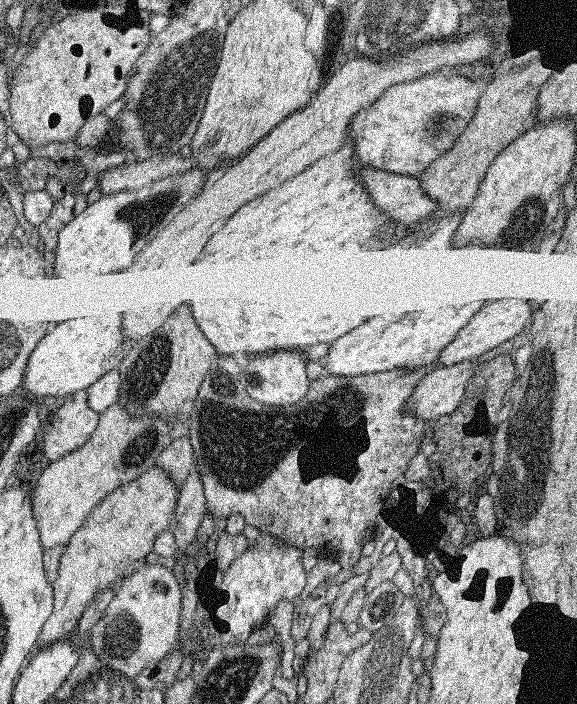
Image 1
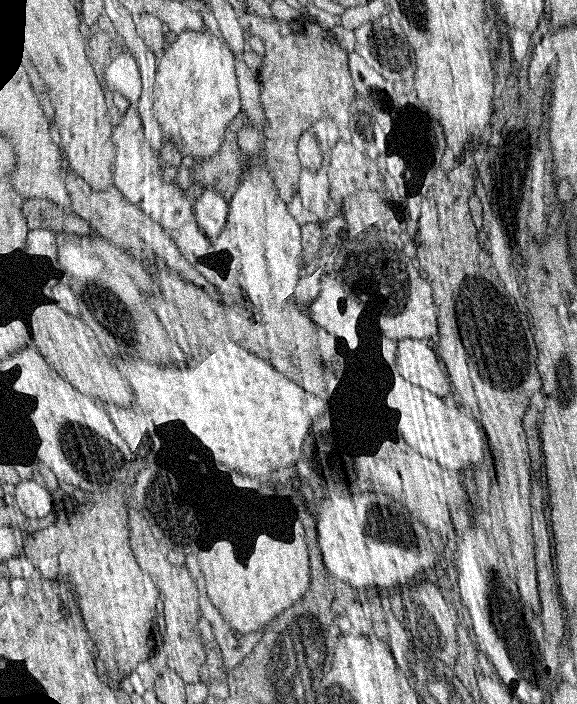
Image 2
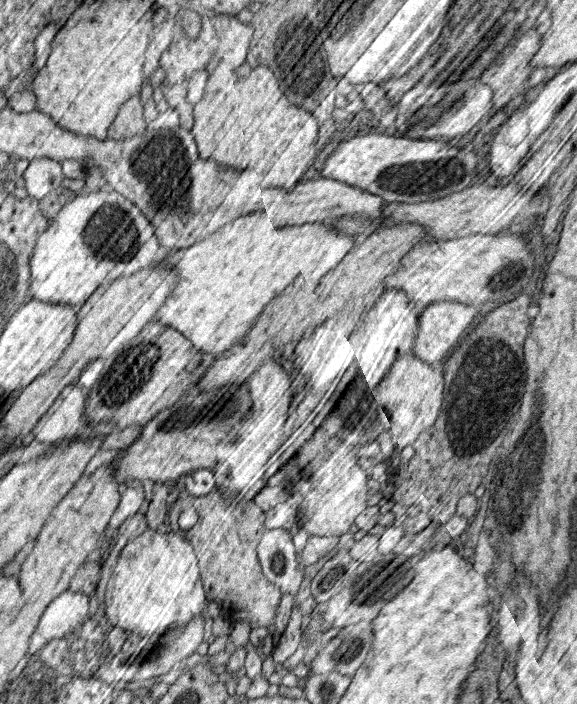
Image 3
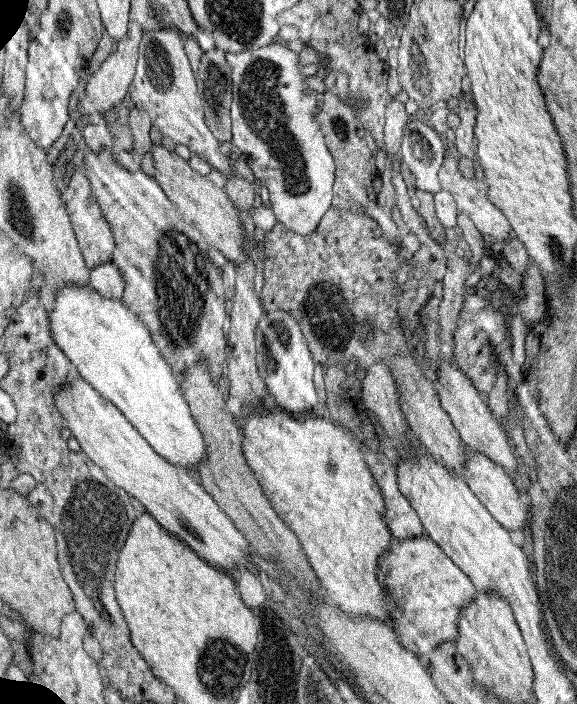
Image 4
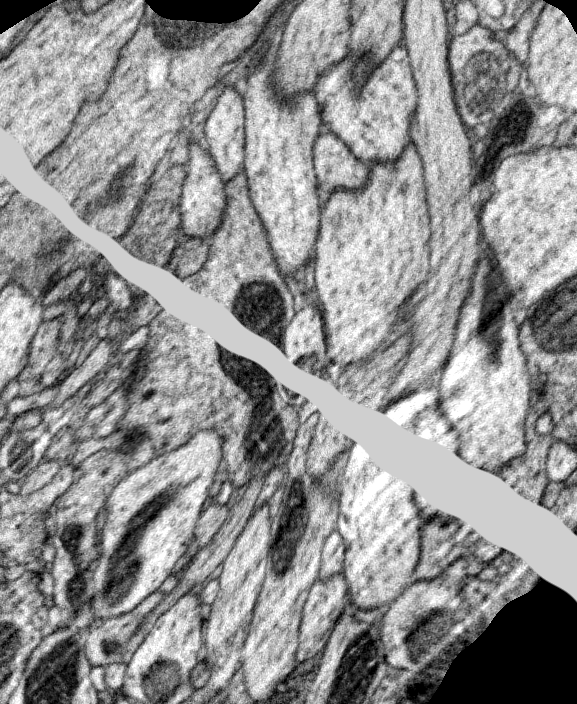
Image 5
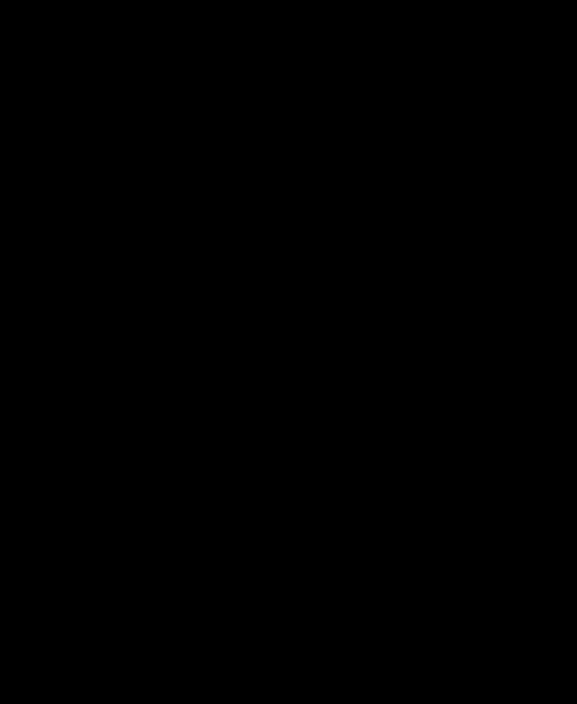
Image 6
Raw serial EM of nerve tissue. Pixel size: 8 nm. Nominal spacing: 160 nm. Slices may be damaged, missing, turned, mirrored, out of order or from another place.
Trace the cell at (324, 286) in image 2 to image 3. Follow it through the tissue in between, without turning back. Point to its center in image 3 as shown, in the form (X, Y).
(324, 352)

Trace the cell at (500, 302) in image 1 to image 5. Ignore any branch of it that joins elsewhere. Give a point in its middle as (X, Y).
(224, 133)

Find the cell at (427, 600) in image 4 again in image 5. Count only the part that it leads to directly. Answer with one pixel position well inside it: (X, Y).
(378, 121)

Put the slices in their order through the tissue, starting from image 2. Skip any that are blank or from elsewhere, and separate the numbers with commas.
2, 3, 1, 5, 4

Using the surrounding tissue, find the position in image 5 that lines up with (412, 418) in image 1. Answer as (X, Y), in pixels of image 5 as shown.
(204, 262)

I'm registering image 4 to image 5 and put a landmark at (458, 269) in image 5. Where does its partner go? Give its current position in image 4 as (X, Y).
(219, 521)

